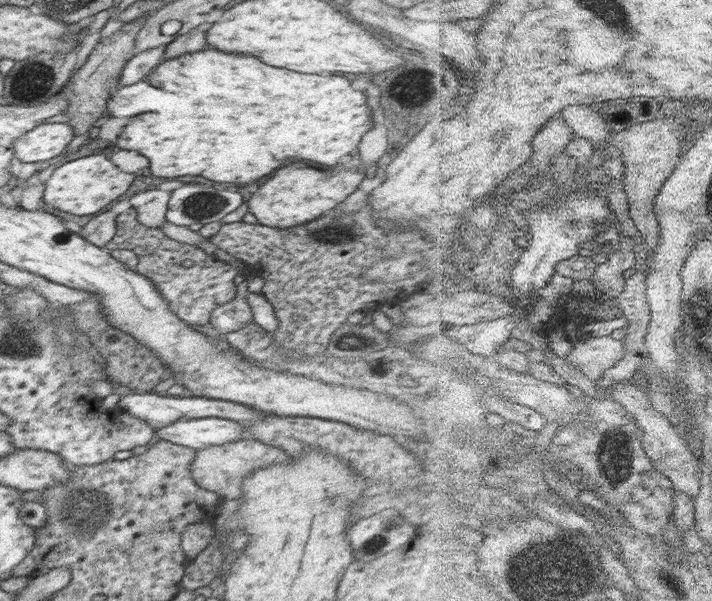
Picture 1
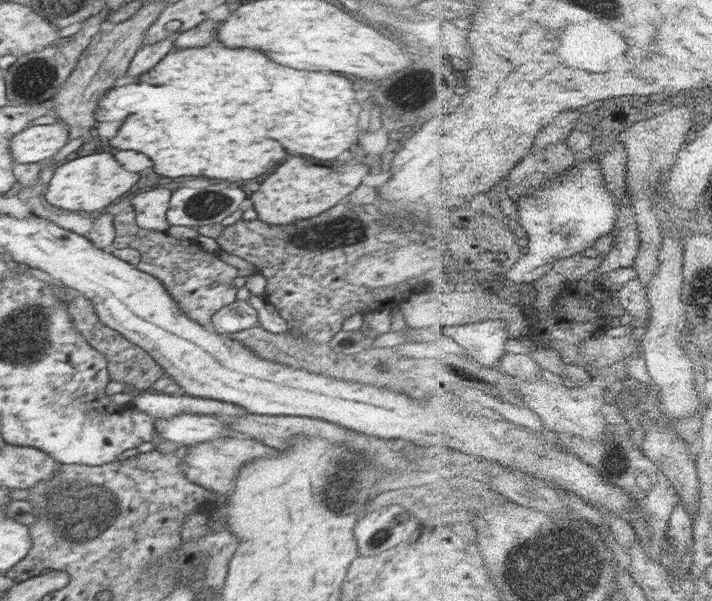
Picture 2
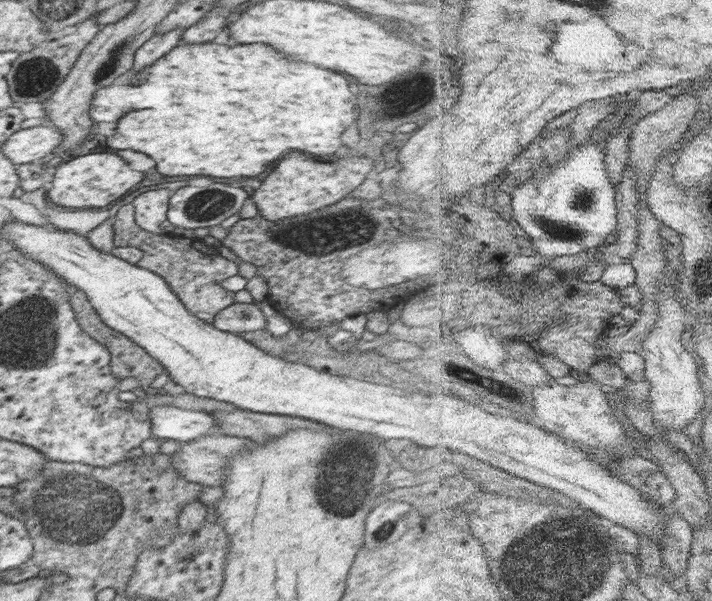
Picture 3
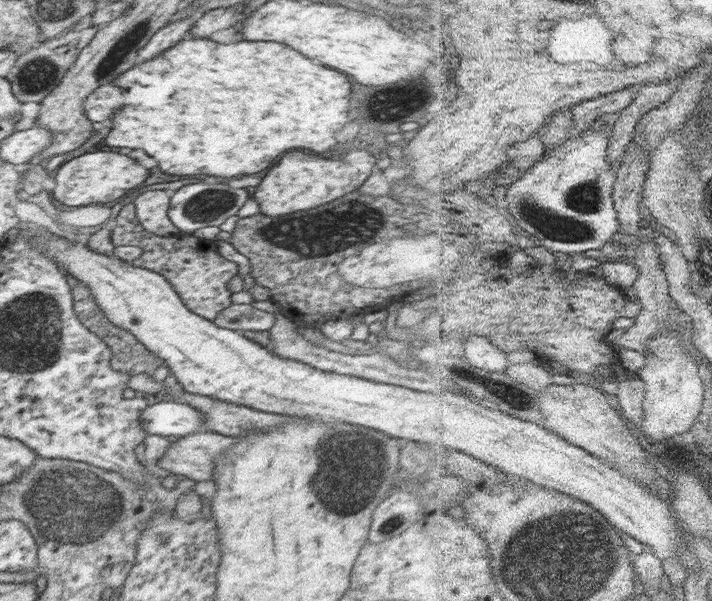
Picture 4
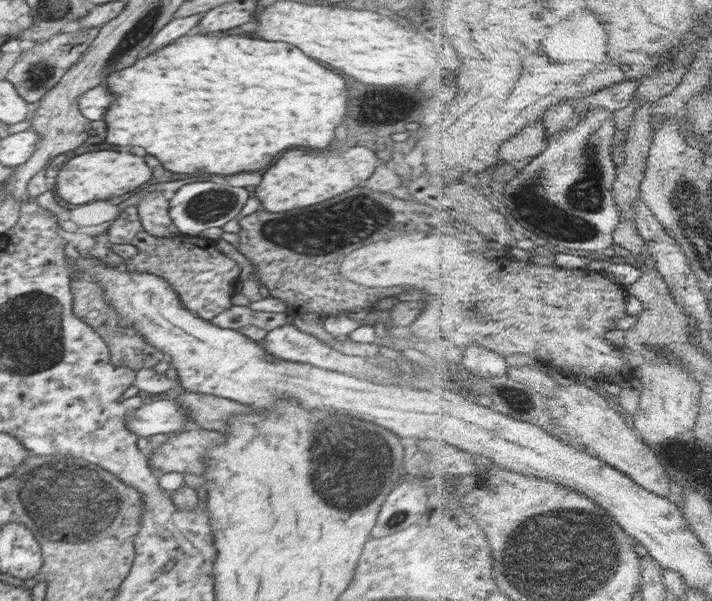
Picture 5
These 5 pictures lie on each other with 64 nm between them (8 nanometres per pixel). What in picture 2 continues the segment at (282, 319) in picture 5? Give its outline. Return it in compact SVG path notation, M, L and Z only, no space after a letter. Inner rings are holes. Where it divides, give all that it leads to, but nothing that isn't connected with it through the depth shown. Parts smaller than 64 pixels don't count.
M237 300L224 306L213 315L212 323L216 333L232 334L260 326L258 313L248 301Z

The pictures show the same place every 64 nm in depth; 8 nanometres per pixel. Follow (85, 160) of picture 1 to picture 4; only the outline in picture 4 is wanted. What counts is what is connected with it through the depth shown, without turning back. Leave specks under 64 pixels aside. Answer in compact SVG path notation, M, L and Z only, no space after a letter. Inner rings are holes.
M92 152L75 157L58 167L58 172L50 182L51 197L66 206L88 206L88 204L111 204L114 200L133 192L148 178L146 170L137 160L117 152Z

